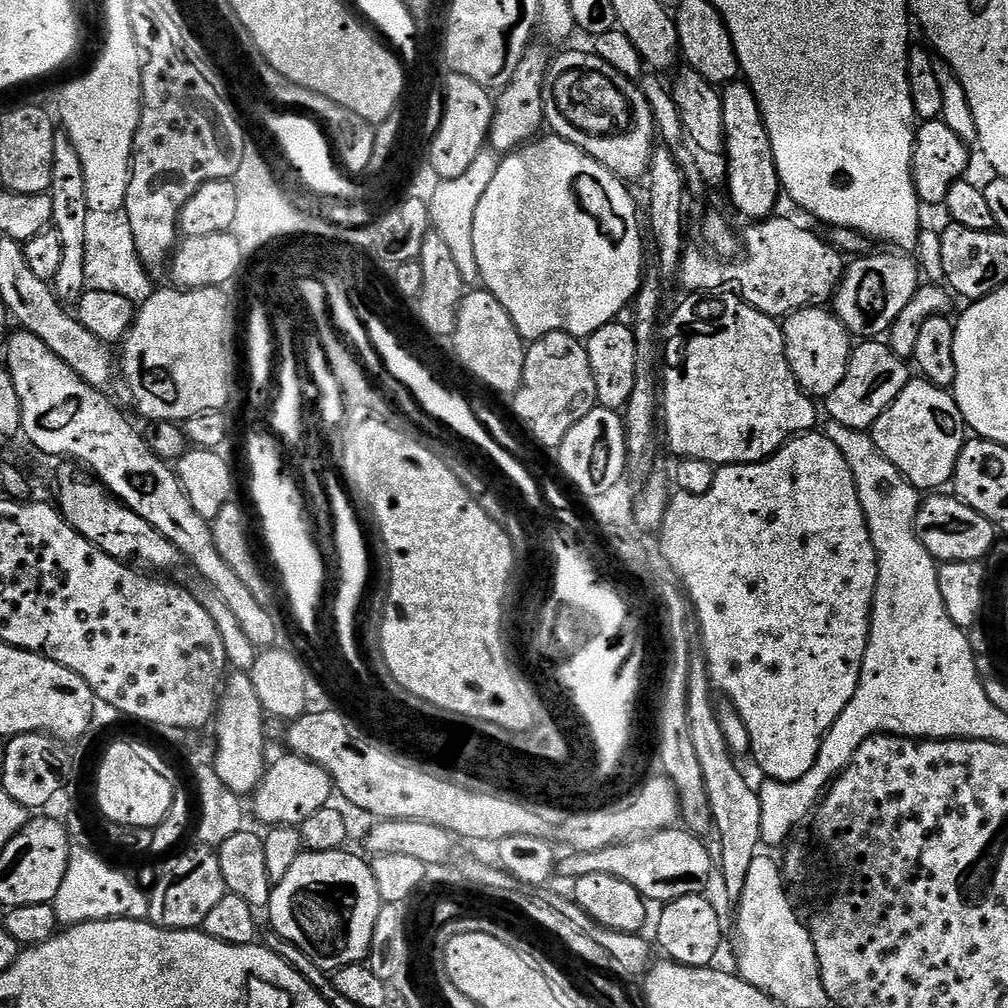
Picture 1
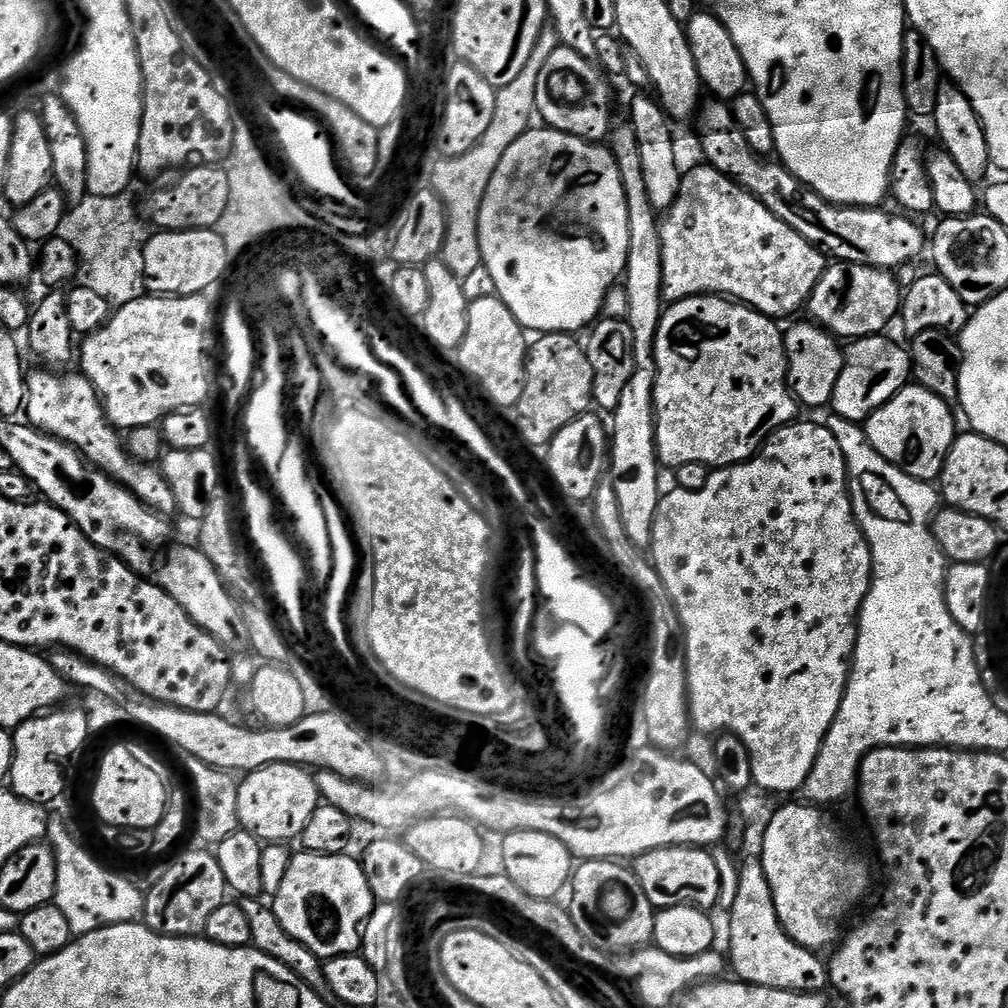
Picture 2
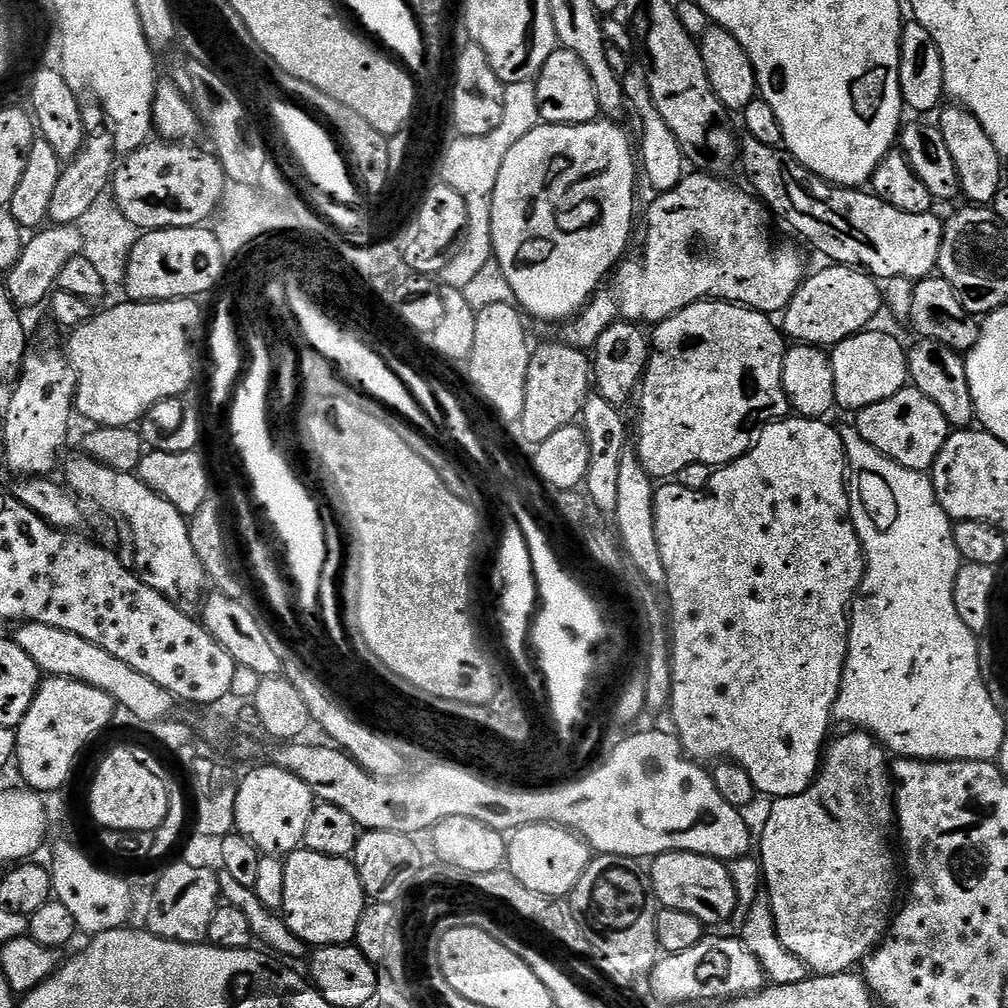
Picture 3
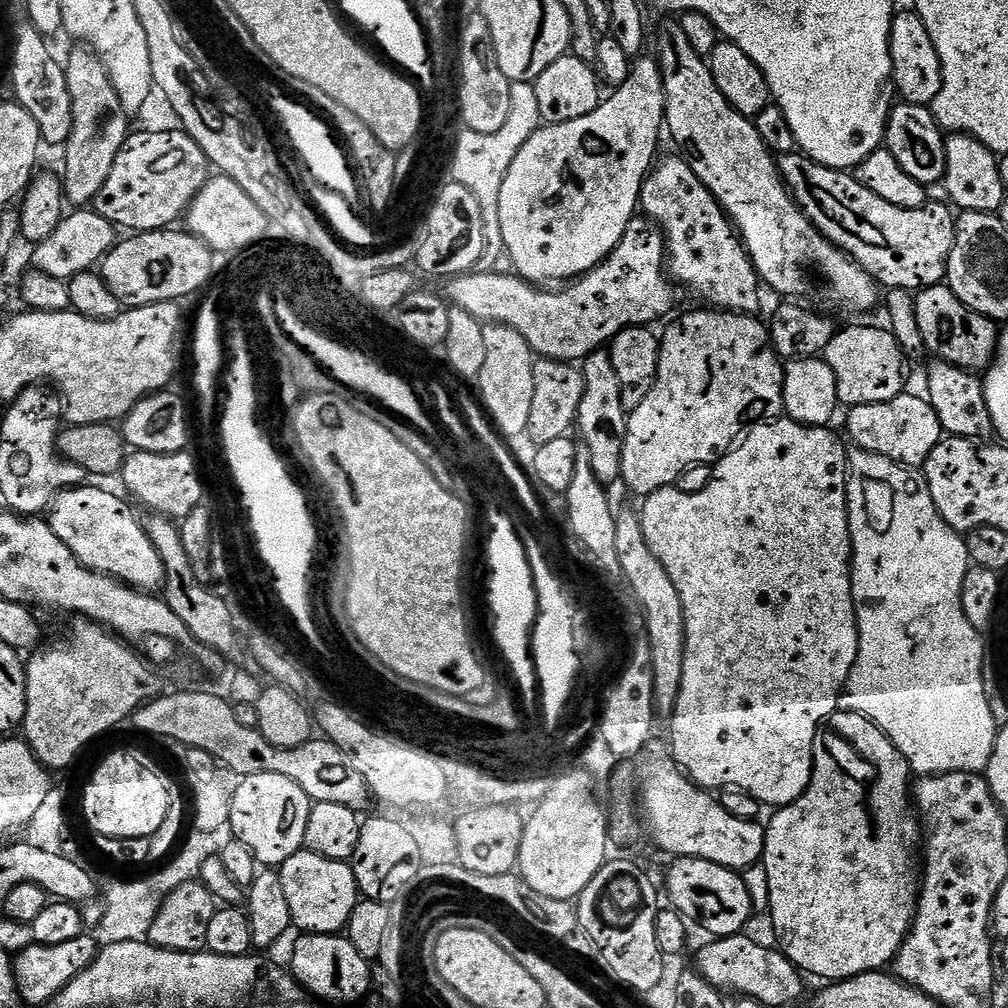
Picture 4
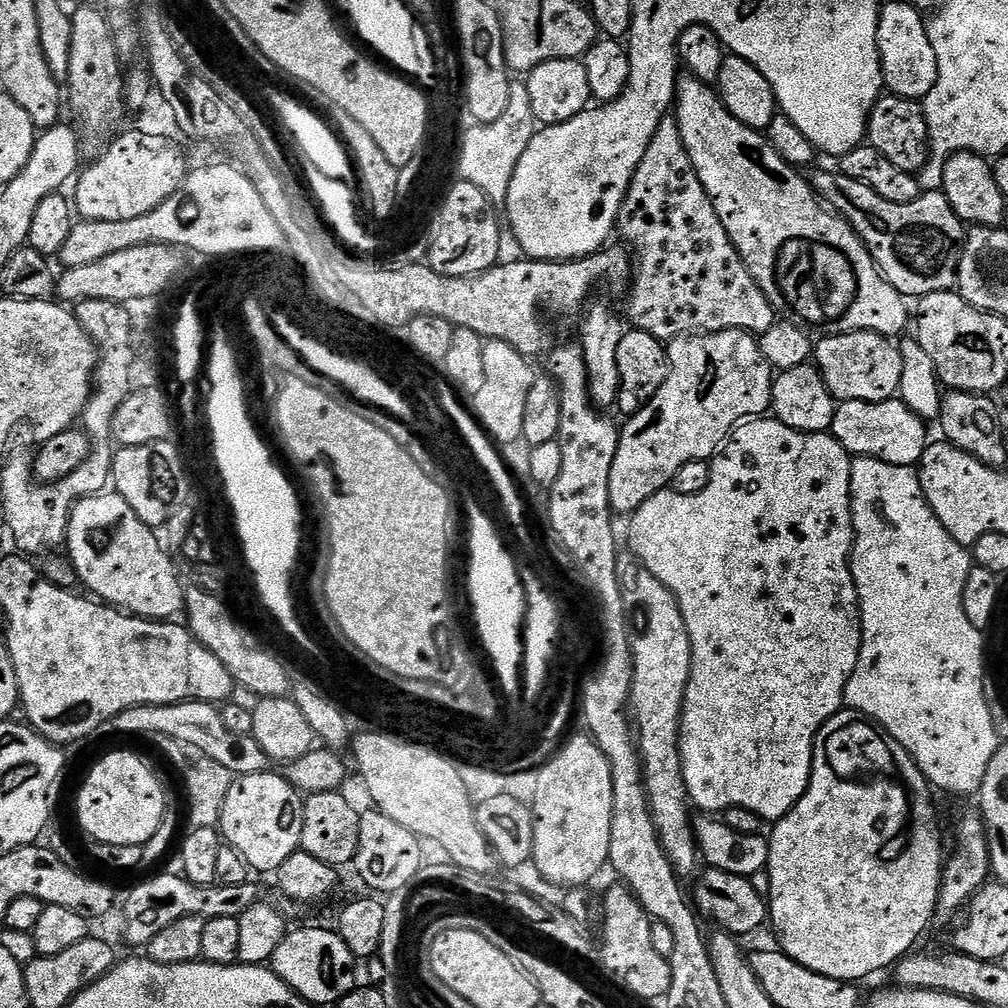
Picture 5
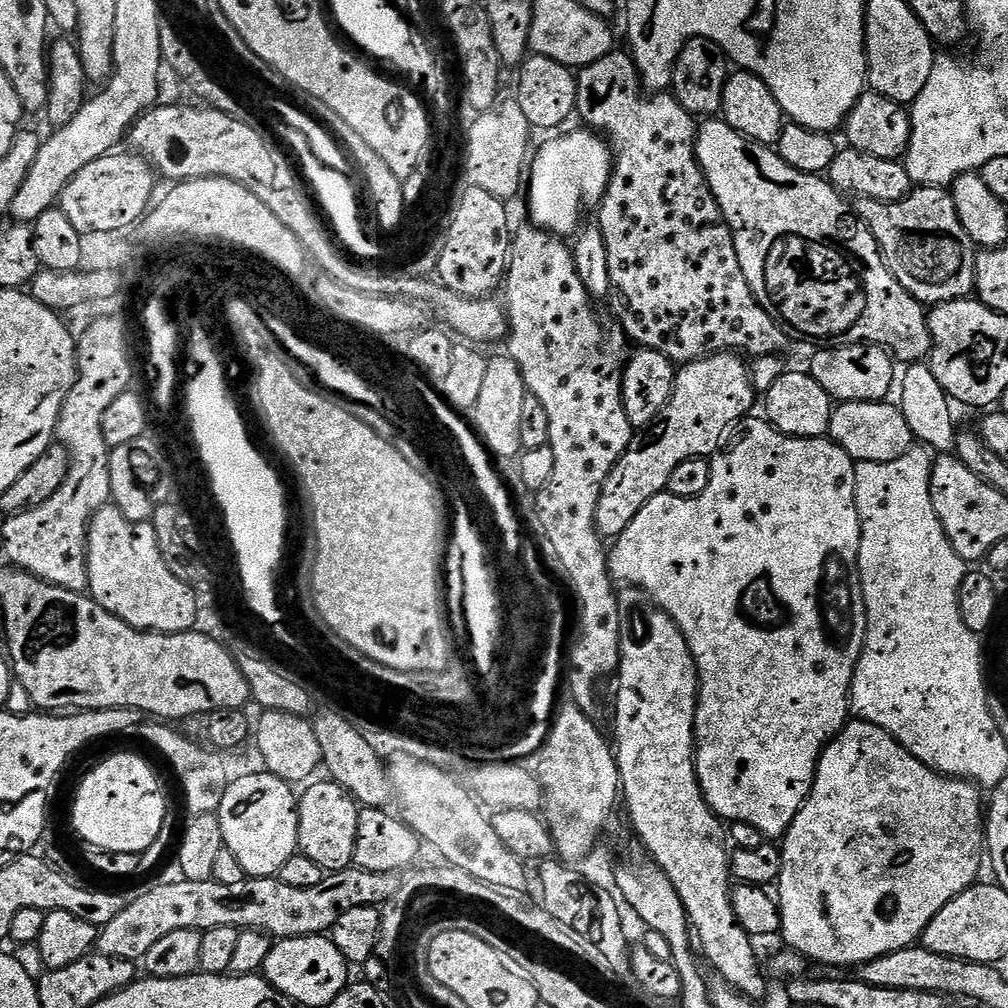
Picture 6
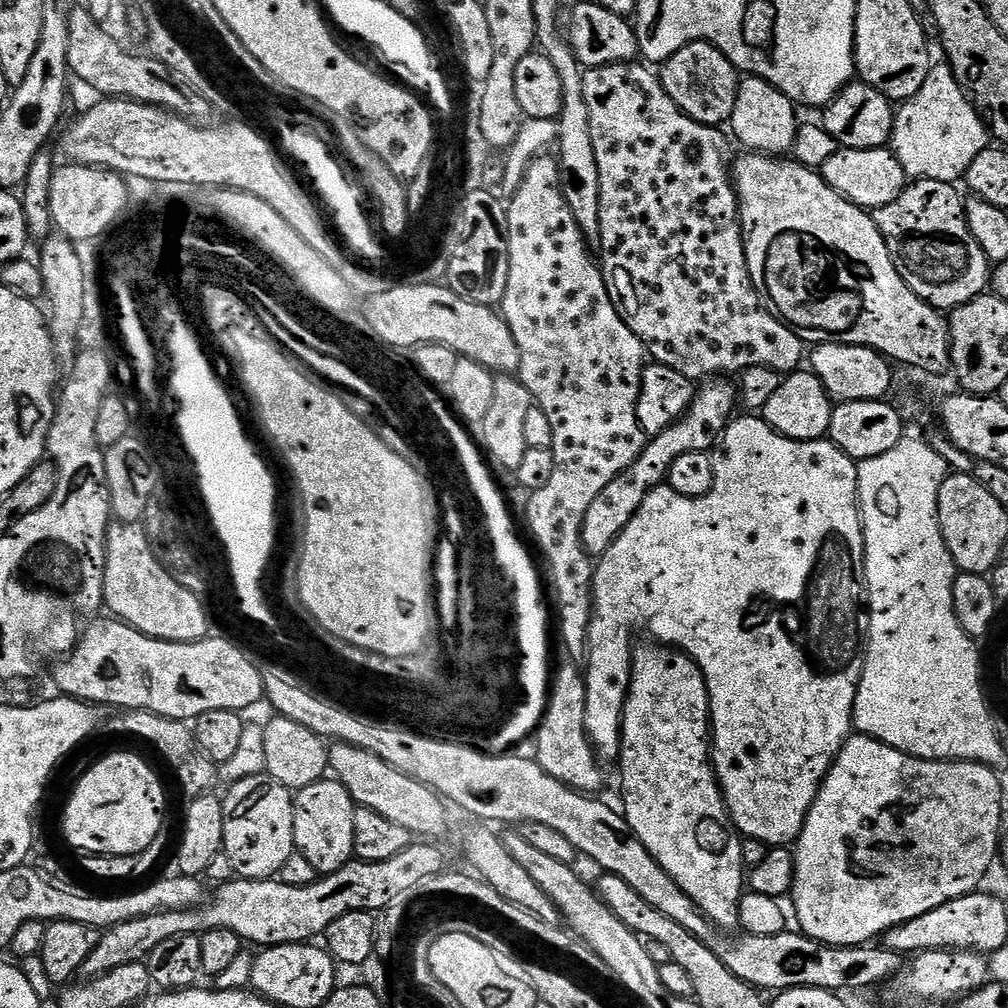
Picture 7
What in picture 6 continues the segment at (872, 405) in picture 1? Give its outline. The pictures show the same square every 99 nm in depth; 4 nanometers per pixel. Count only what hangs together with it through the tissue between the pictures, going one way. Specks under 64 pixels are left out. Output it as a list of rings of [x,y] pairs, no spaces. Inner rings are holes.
[[[842,344],[824,346],[821,352],[812,356],[810,374],[826,390],[826,394],[836,402],[881,402],[889,399],[888,391],[893,391],[898,380],[894,357],[879,344]]]

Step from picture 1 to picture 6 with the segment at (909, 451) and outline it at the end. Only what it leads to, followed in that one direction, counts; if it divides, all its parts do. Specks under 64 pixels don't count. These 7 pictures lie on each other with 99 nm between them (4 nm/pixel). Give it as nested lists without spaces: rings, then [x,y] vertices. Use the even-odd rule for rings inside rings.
[[[840,402],[833,407],[828,427],[832,443],[839,444],[852,459],[866,462],[894,462],[914,446],[914,437],[906,418],[892,402]]]

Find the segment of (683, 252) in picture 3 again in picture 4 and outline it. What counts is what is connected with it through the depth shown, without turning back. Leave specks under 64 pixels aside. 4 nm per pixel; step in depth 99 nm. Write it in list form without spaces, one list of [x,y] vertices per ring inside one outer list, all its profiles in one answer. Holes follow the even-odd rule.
[[[643,214],[632,217],[626,226],[626,234],[622,234],[616,249],[601,264],[594,266],[583,276],[577,276],[567,286],[561,287],[564,288],[561,292],[552,292],[556,290],[529,284],[515,274],[507,276],[503,270],[494,272],[473,270],[462,276],[451,277],[447,284],[446,296],[451,307],[466,310],[466,314],[470,314],[478,321],[505,324],[518,330],[518,334],[526,338],[526,342],[537,357],[569,362],[583,362],[592,352],[611,345],[613,338],[624,328],[655,325],[655,320],[662,319],[675,306],[677,292],[666,271],[664,231]]]

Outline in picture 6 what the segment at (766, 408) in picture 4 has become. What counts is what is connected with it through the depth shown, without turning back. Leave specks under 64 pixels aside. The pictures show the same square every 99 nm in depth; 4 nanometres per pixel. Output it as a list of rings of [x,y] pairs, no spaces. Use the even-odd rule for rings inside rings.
[[[735,351],[713,352],[699,360],[688,361],[677,371],[670,402],[666,402],[655,424],[643,433],[644,441],[633,439],[622,458],[618,458],[614,470],[610,470],[606,486],[602,486],[598,510],[594,514],[596,529],[601,536],[615,538],[622,535],[626,526],[634,522],[634,514],[638,514],[650,498],[667,489],[670,474],[674,474],[678,462],[699,456],[711,458],[720,451],[728,427],[745,419],[751,413],[748,411],[752,403],[758,400],[749,365],[743,362]]]

